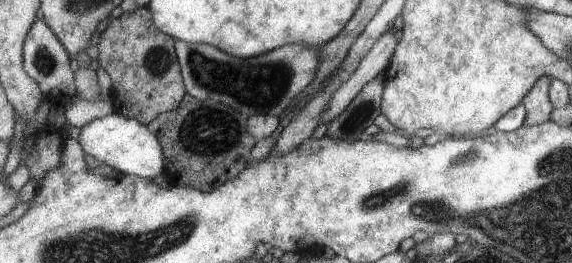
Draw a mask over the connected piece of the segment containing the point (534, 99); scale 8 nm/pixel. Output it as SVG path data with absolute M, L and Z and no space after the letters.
M540 76L534 87L523 97L521 102L526 109L526 119L522 126L542 124L548 120L548 115L553 109L550 100L551 81L549 77Z

